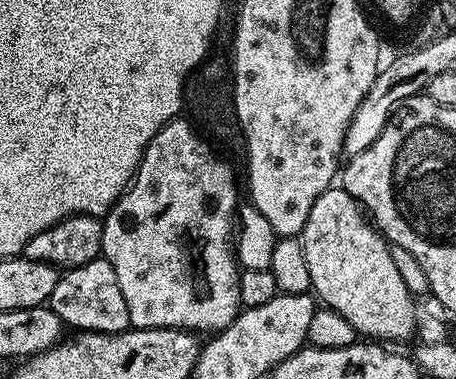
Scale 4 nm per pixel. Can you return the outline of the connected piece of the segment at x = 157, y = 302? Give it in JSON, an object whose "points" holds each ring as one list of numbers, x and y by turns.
{"points":[[175,118,167,122,148,142,129,188,123,192,114,207,102,220,102,256,116,270,116,282,120,282,120,294,128,306,130,328,180,328,191,334,217,334,229,326,238,317,240,311,240,286,238,285,239,267,234,259,234,241,232,233,236,227,236,209,239,207,238,184,234,181,234,172,201,140,195,125,186,118]]}

